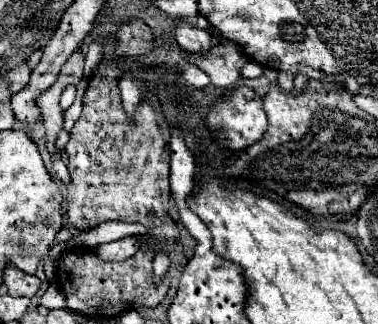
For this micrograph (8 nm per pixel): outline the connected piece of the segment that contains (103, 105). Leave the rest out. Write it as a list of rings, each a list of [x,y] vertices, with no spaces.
[[[131,20],[119,26],[115,32],[117,36],[117,46],[113,52],[113,58],[103,60],[97,70],[89,76],[89,86],[83,96],[83,112],[81,118],[75,122],[71,130],[71,140],[65,146],[67,152],[67,170],[71,176],[71,184],[67,190],[67,202],[69,202],[69,222],[79,228],[79,230],[89,230],[99,226],[101,222],[109,220],[121,220],[121,222],[141,222],[143,226],[149,228],[149,236],[157,240],[167,240],[173,242],[179,238],[179,228],[169,216],[169,200],[171,200],[171,190],[169,190],[169,158],[163,158],[169,148],[169,138],[171,138],[171,128],[167,126],[167,118],[163,116],[161,110],[161,100],[155,94],[149,94],[139,106],[133,116],[129,116],[123,110],[121,104],[121,94],[119,94],[119,78],[123,68],[117,66],[117,60],[121,58],[143,58],[149,56],[153,50],[153,36],[151,30],[145,22],[141,20]]]

